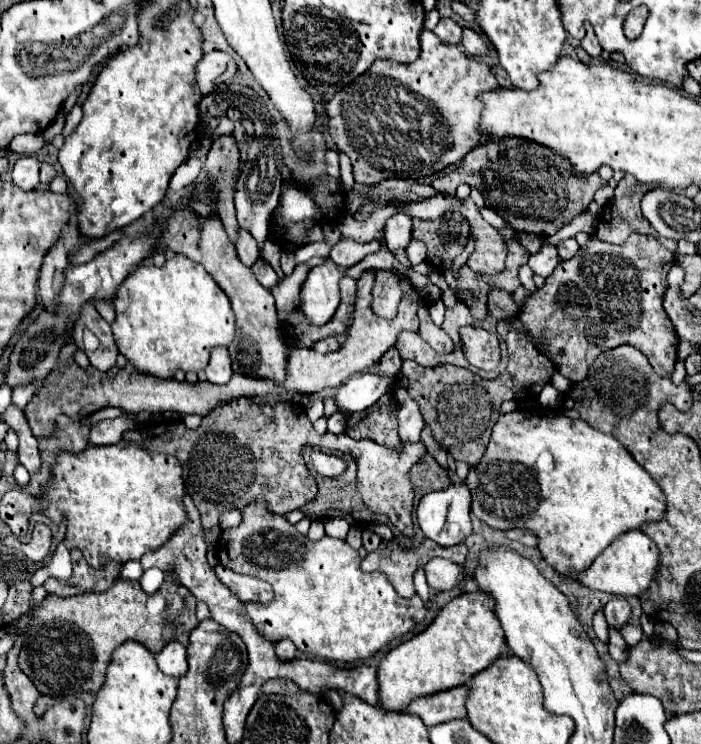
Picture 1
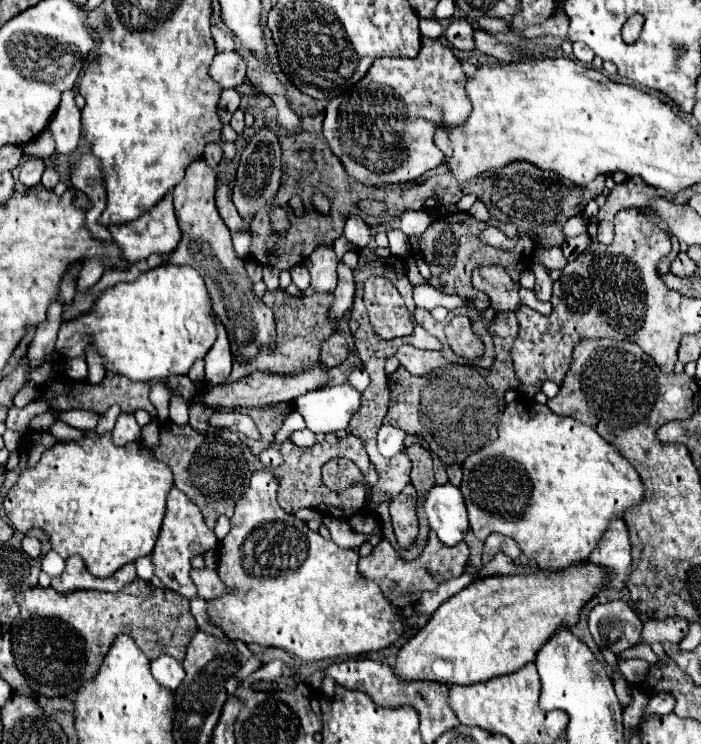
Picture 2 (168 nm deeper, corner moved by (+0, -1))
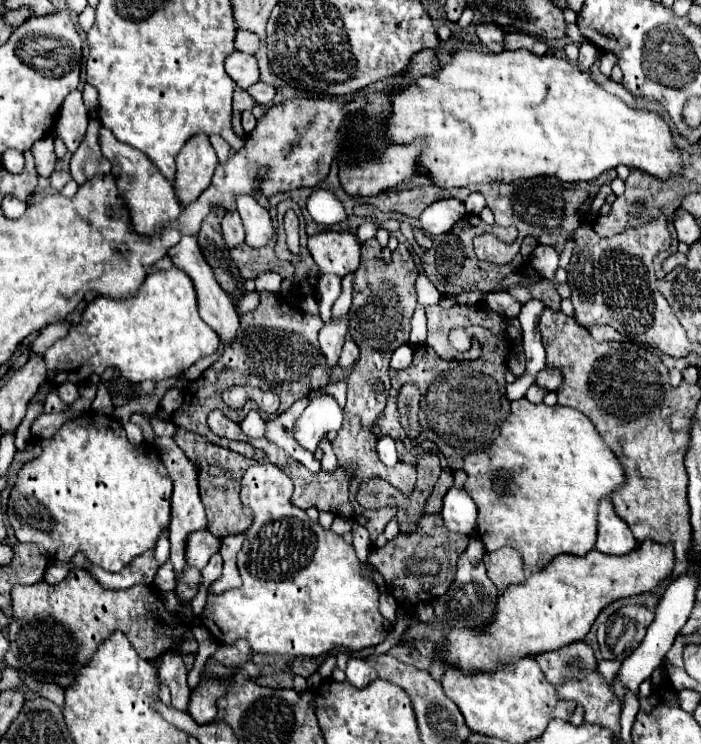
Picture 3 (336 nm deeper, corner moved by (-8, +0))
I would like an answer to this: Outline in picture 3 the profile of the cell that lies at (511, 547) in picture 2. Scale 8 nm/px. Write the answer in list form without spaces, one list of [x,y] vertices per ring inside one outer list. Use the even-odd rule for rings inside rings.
[[[500,548],[496,552],[484,554],[484,564],[490,580],[498,590],[524,582],[524,562],[514,548]]]

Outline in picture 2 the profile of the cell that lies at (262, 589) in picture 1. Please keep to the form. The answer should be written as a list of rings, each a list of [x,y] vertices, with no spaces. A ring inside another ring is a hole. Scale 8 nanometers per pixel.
[[[192,569],[190,577],[198,589],[198,595],[202,599],[216,599],[220,597],[220,593],[224,593],[224,583],[220,581],[216,571],[210,569]]]

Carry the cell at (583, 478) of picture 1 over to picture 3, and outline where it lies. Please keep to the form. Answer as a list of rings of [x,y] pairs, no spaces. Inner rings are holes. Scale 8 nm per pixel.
[[[526,398],[522,400],[514,400],[512,402],[512,414],[508,416],[508,420],[504,420],[502,428],[500,428],[500,436],[492,442],[492,446],[486,452],[474,452],[468,454],[464,458],[464,472],[468,474],[468,480],[464,484],[464,490],[472,496],[472,500],[478,506],[478,536],[484,542],[488,552],[494,552],[502,546],[512,546],[520,552],[524,564],[530,566],[538,566],[544,568],[552,558],[556,558],[556,554],[574,554],[574,556],[586,556],[590,550],[594,550],[596,546],[596,516],[598,516],[598,504],[602,498],[610,498],[612,492],[616,492],[616,488],[620,488],[622,484],[626,484],[626,476],[624,476],[624,466],[620,464],[620,460],[616,460],[616,454],[604,444],[604,440],[598,436],[594,424],[582,414],[576,412],[574,408],[566,408],[566,406],[546,406],[546,404],[532,404]]]

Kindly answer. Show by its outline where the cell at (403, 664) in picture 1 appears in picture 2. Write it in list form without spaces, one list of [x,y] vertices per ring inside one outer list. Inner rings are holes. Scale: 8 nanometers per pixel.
[[[588,561],[570,565],[560,571],[540,575],[490,575],[476,579],[466,589],[444,601],[430,621],[400,649],[394,671],[400,679],[428,679],[450,685],[472,685],[488,681],[496,675],[508,675],[518,671],[524,663],[532,663],[540,647],[560,629],[574,627],[580,617],[580,609],[608,585],[610,575]]]

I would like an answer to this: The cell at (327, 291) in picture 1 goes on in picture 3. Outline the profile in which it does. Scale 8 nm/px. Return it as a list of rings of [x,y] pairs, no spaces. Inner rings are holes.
[[[326,230],[308,238],[308,250],[322,274],[344,278],[360,262],[360,244],[354,232]]]

